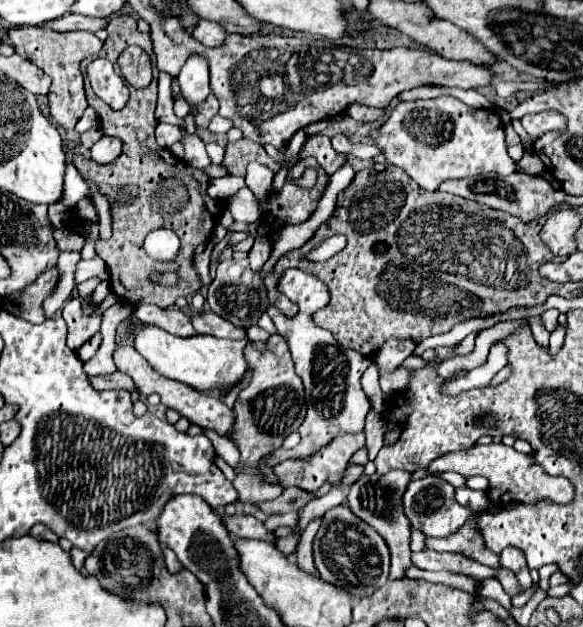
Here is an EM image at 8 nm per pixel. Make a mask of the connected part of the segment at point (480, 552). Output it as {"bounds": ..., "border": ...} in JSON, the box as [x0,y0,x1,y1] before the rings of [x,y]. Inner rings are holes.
{"bounds":[426,515,500,569],"border":[[[476,515],[470,517],[470,521],[460,529],[460,533],[450,535],[450,539],[434,539],[428,537],[426,539],[426,549],[434,549],[434,551],[452,551],[452,553],[462,553],[468,559],[474,559],[482,565],[500,569],[500,557],[496,553],[490,553],[484,549],[482,539],[478,537],[478,529],[476,529]]]}

